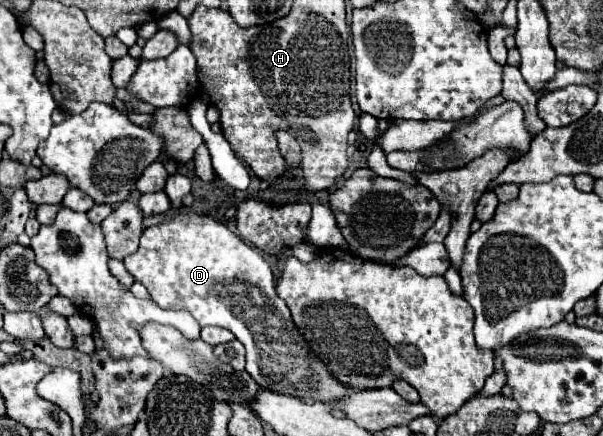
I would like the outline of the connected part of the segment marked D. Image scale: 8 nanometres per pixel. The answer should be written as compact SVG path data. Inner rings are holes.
M180 213L162 225L146 227L140 237L138 251L134 255L128 255L124 259L124 265L134 275L134 279L148 289L154 303L158 303L162 309L186 309L194 315L200 327L216 325L230 329L234 337L246 347L246 371L260 387L312 401L338 399L348 391L328 373L326 365L322 365L314 357L314 353L298 333L286 303L274 291L274 275L262 253L256 247L248 245L224 223L218 223L208 215ZM256 291L266 295L266 303L254 303L254 295L258 295Z

